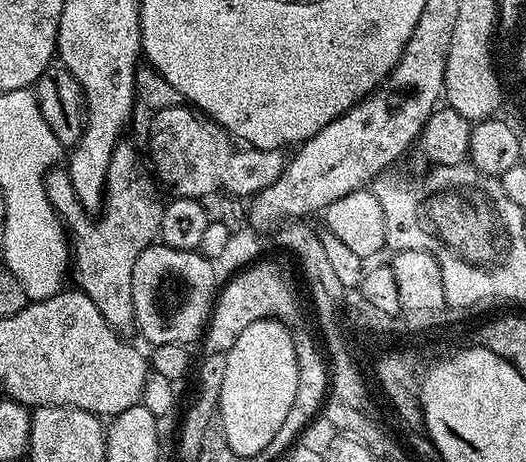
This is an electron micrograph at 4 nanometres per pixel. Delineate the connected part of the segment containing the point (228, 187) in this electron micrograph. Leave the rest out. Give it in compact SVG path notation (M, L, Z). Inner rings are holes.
M192 107L159 108L152 113L152 116L153 125L149 128L149 156L153 159L152 167L155 169L156 179L164 187L166 184L173 191L174 197L201 200L203 196L212 192L223 192L234 198L241 198L241 196L252 198L267 186L271 186L286 166L286 157L284 155L281 157L282 153L272 148L252 146L233 148L234 141L229 133L217 121L210 120L208 116Z

